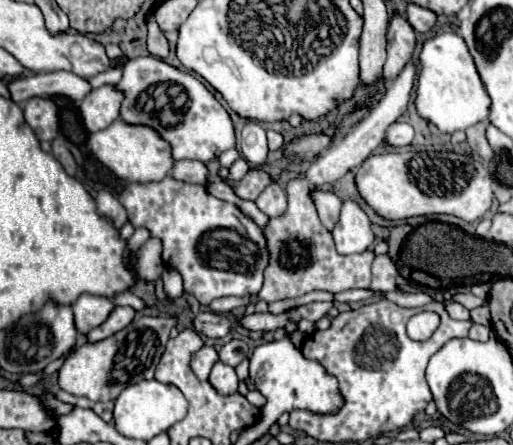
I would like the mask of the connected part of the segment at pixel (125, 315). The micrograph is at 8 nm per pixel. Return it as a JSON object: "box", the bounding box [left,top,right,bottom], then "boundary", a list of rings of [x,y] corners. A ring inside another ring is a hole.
{"box":[88,306,136,342],"boundary":[[[116,306],[116,308],[112,310],[112,314],[108,316],[106,322],[102,322],[100,326],[96,326],[96,328],[92,328],[92,330],[88,332],[88,342],[104,340],[104,338],[116,334],[118,330],[126,328],[126,326],[132,322],[134,314],[136,314],[136,312],[134,312],[134,308],[130,308],[130,306]]]}

